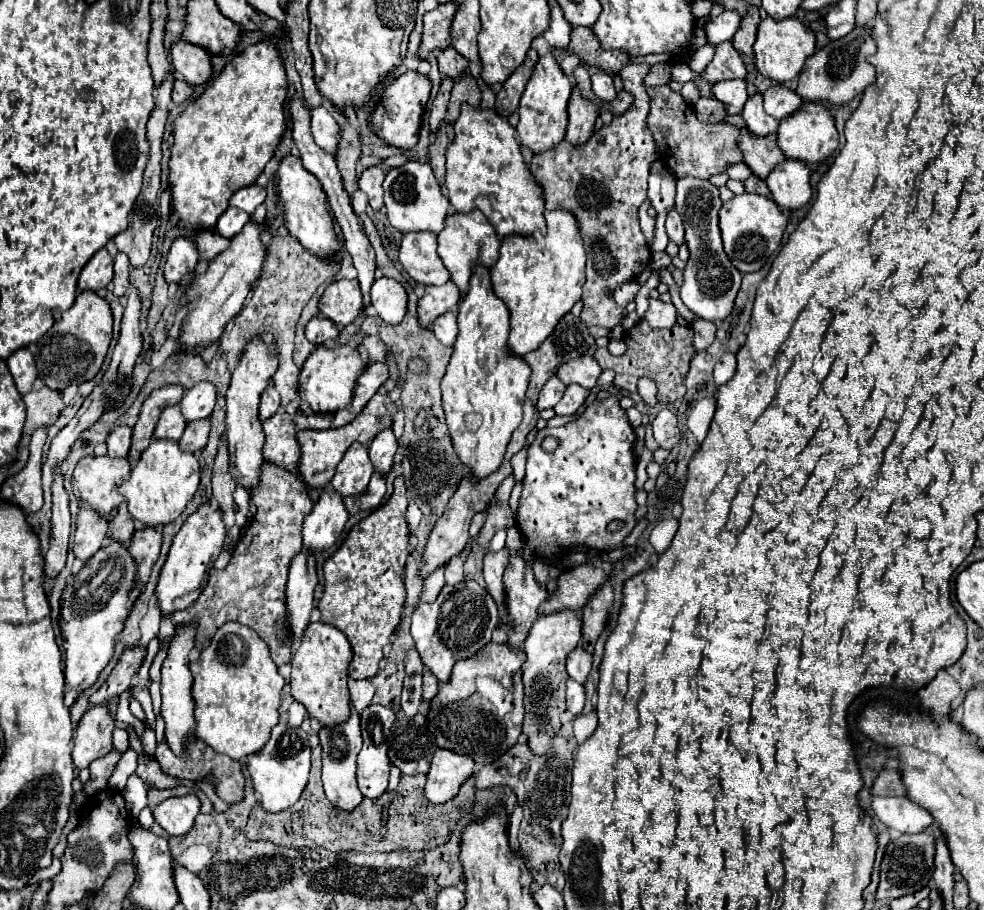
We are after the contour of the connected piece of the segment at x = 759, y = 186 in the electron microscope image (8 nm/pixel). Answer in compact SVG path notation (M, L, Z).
M750 176L750 178L744 182L744 186L746 186L746 192L750 192L750 194L762 194L762 196L770 198L770 192L768 192L766 182L760 180L760 178L756 178L756 176Z

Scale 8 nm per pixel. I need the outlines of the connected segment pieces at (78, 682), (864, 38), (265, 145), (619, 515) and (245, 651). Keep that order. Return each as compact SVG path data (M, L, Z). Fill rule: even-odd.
M110 544L98 550L84 568L72 578L72 586L66 584L62 592L62 612L60 612L60 630L64 634L64 678L66 688L84 692L92 686L110 662L114 650L114 638L122 632L128 618L126 600L132 590L132 580L136 576L136 564L128 556L126 544Z
M854 26L854 30L848 36L842 36L836 42L830 42L822 50L814 52L798 78L796 92L802 100L828 100L834 106L842 106L850 102L856 94L862 94L862 90L868 84L874 84L876 72L874 66L868 62L868 56L876 52L876 44L872 40L872 26Z
M262 40L236 54L202 96L174 120L168 182L172 206L186 228L214 230L230 196L246 184L254 184L262 174L286 130L286 94L286 68L278 48L270 40Z
M616 396L596 398L576 422L568 422L560 428L544 428L536 434L534 442L528 448L526 476L522 480L522 496L518 508L518 528L528 544L534 548L536 556L546 560L556 560L562 556L564 548L584 544L596 550L616 550L622 548L622 540L634 528L634 510L636 510L636 488L634 488L634 470L636 470L636 434L628 422L626 412L620 408ZM546 436L556 438L560 444L554 452L542 450L542 440ZM620 520L622 528L616 532L608 530L608 524Z
M226 622L214 634L210 646L200 652L200 658L190 662L190 674L194 678L196 738L232 760L242 760L264 748L270 730L278 724L284 686L284 678L278 674L264 640L248 626Z

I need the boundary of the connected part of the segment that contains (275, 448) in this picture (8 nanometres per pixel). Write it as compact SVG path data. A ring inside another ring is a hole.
M276 412L276 416L270 416L262 422L266 444L262 448L262 456L268 462L280 464L280 466L294 466L298 462L298 444L296 444L296 432L298 430L326 430L330 428L332 416L328 414L312 414L304 416L302 412Z

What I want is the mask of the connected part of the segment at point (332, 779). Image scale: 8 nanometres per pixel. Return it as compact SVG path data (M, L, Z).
M352 710L350 718L344 724L338 724L334 728L322 728L320 744L322 744L322 784L326 798L332 802L334 808L352 812L362 802L362 794L356 784L356 756L362 748L360 716L356 714L356 710Z

